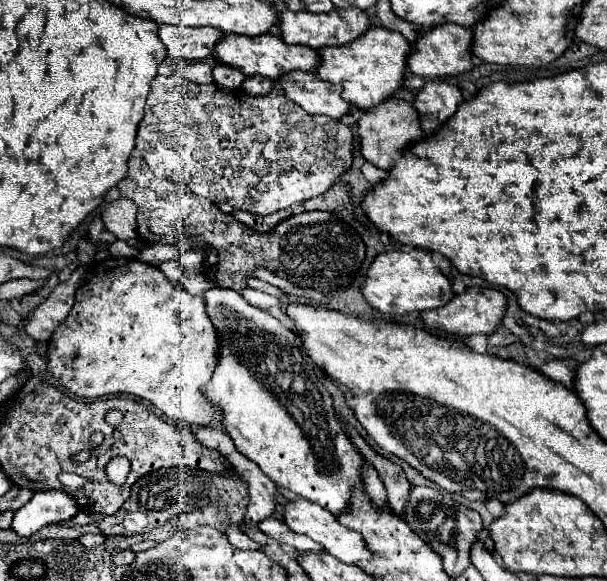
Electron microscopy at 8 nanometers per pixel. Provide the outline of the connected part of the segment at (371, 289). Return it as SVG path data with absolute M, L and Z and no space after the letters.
M416 248L378 254L368 270L366 282L362 286L362 294L374 310L390 316L434 310L448 304L454 298L450 280L434 264L432 252L416 250Z

